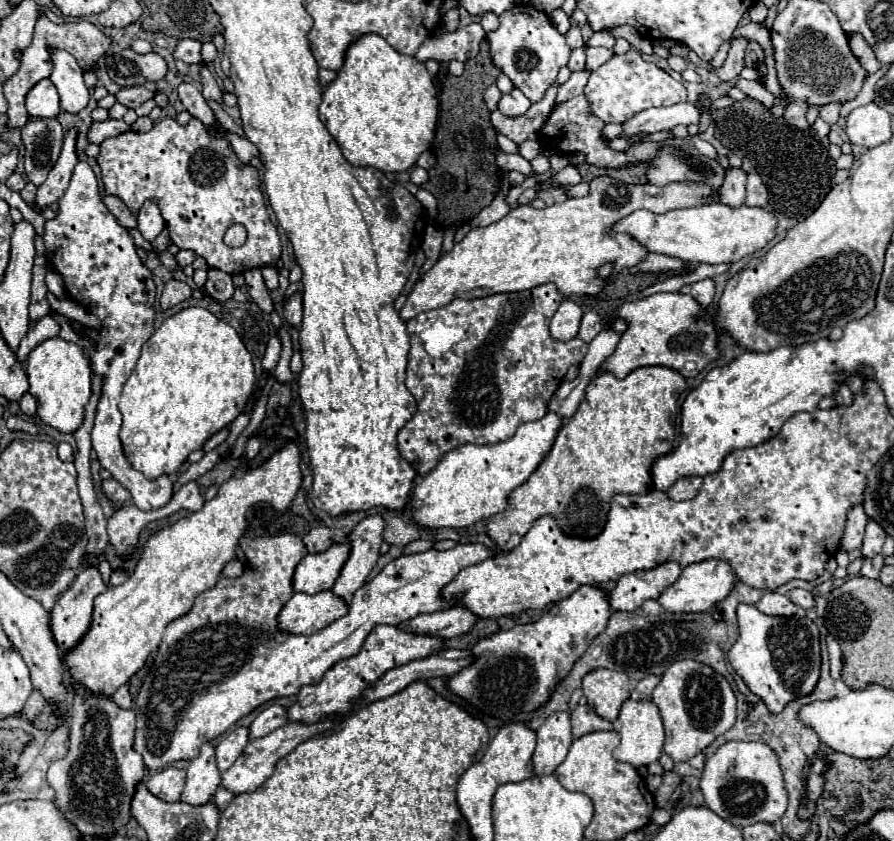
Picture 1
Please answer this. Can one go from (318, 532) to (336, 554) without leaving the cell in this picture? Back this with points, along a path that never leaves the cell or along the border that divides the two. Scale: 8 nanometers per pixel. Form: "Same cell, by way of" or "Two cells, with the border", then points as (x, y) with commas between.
Two cells, with the border (308, 553), (322, 553), (323, 551), (329, 549), (329, 547), (331, 547), (331, 545), (334, 543)

